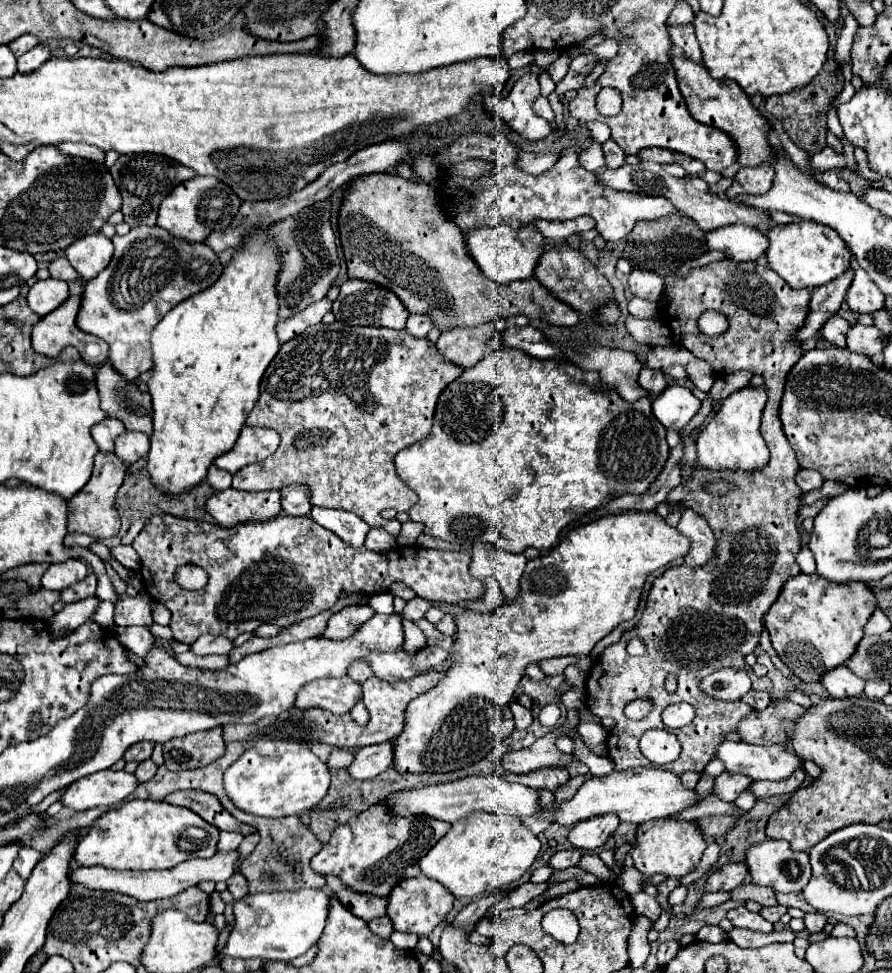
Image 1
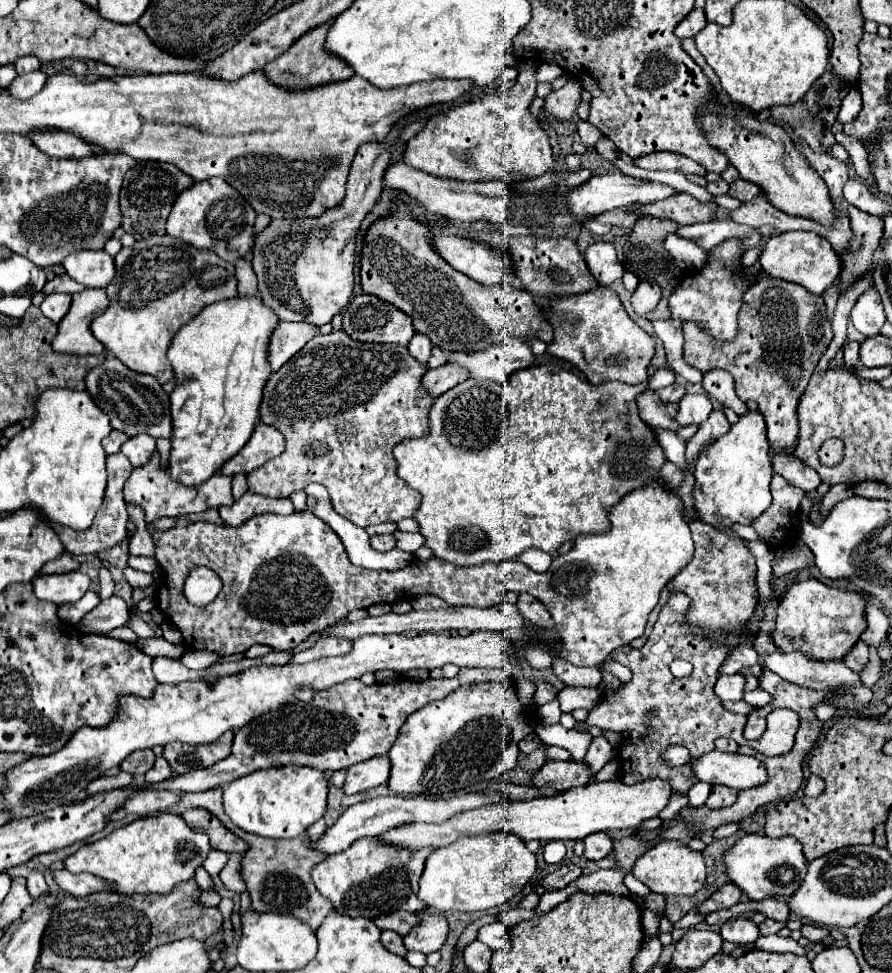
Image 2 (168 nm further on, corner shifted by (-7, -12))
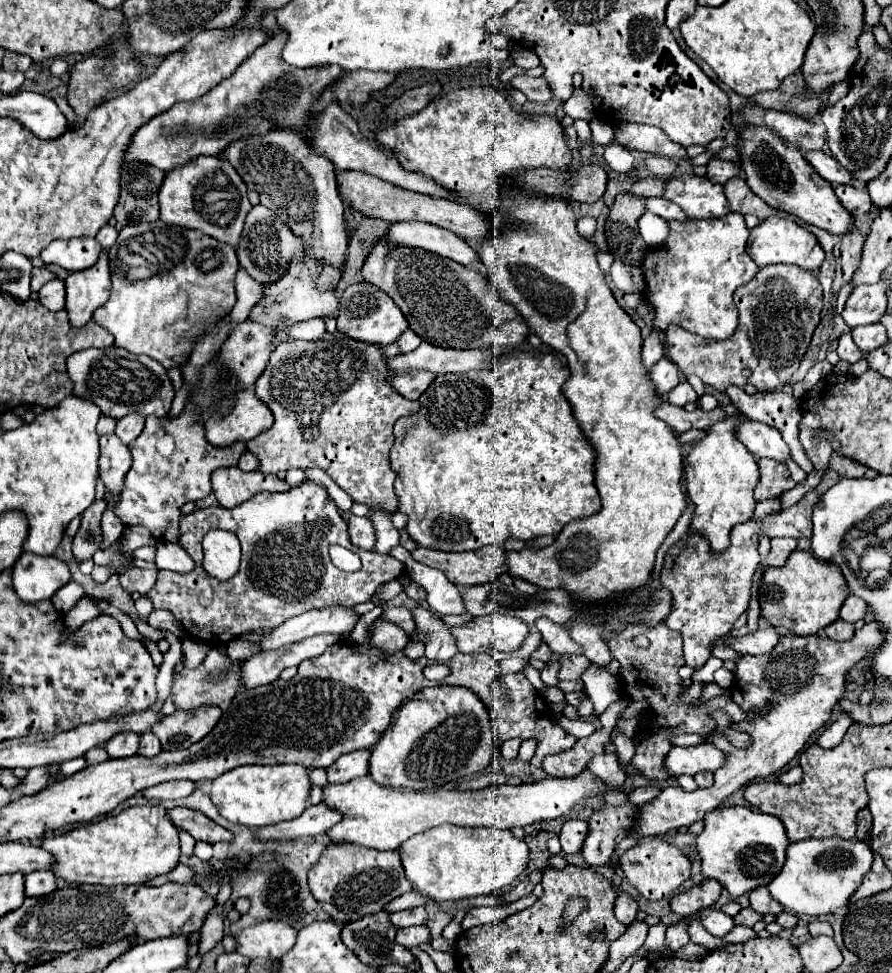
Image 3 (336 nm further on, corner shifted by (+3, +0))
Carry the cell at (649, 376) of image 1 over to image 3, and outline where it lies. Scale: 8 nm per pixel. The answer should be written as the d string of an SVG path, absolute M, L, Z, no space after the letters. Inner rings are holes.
M665 357L653 367L653 371L649 373L649 377L651 377L653 385L657 387L657 391L659 391L663 397L665 397L673 387L679 385L679 371L677 371L677 367L673 367L673 363L669 363L669 359L665 359Z

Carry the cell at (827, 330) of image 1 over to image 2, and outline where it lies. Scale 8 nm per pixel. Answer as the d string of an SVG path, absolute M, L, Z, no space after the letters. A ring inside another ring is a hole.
M857 341L845 343L843 353L845 353L845 365L851 369L857 369L859 367L859 343Z

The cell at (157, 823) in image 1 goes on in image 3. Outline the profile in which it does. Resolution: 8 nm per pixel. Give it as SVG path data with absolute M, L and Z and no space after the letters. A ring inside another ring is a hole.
M163 805L129 807L119 815L43 839L41 847L55 857L55 875L79 885L143 885L159 875L167 875L179 863L179 831Z

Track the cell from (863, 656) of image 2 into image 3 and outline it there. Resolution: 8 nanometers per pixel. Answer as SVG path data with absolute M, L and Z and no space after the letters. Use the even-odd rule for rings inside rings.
M839 619L837 623L831 623L827 629L825 629L825 635L833 641L849 641L853 637L855 629L851 623L845 623L843 619Z

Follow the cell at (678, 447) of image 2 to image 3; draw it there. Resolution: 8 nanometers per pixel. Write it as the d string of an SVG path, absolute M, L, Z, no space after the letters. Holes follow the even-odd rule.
M653 331L645 343L643 343L643 353L641 353L641 359L643 359L643 367L649 371L659 359L663 357L663 343L659 339L659 333Z

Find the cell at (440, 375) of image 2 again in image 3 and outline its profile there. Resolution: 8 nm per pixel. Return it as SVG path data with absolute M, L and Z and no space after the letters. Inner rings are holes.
M405 371L395 375L393 387L407 399L419 399L421 393L431 385L431 381L435 379L433 371Z

